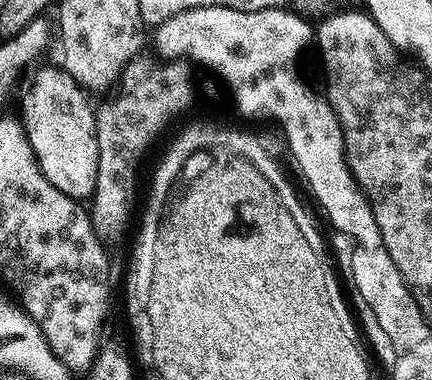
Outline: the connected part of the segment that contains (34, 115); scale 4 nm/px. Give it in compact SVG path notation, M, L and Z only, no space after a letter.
M63 65L44 66L28 82L18 121L30 142L40 170L66 196L87 199L96 187L96 115L88 110L89 95L64 73Z

